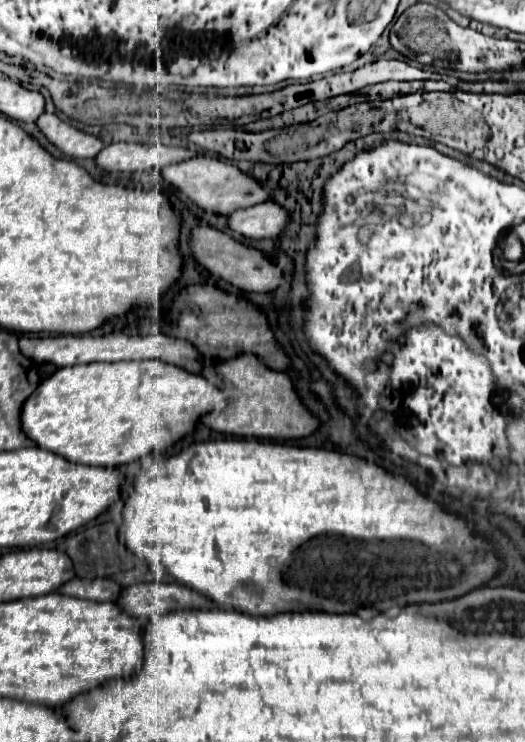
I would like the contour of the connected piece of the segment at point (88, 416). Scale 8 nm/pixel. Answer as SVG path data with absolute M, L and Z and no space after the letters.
M138 360L138 362L90 362L90 364L80 364L80 366L66 366L66 368L58 368L50 378L42 380L40 386L32 392L30 398L26 398L26 402L22 404L20 410L20 428L26 434L26 438L30 438L38 448L50 450L62 458L66 458L68 462L74 464L86 464L86 466L120 466L120 464L128 464L144 454L152 454L152 452L164 452L166 448L170 448L176 440L180 440L184 434L192 432L198 418L206 412L210 412L214 408L214 404L220 404L224 400L224 394L212 386L210 382L206 382L202 376L190 374L178 366L170 366L162 360Z

